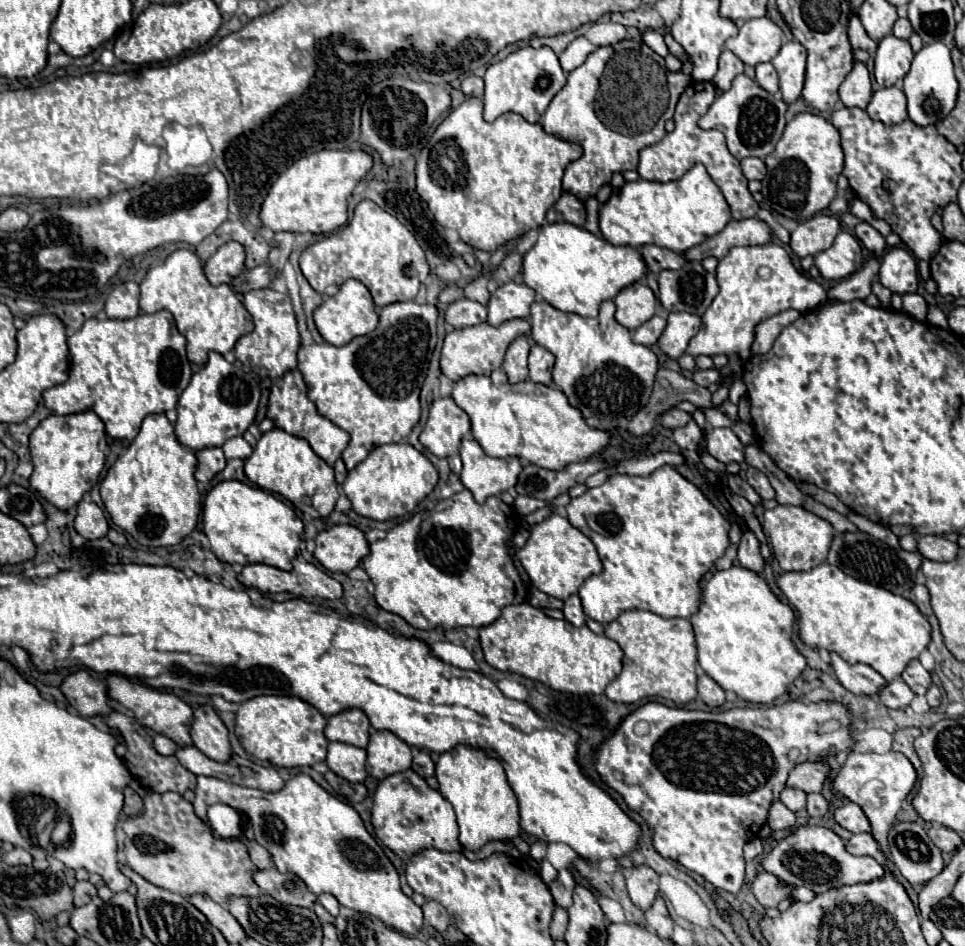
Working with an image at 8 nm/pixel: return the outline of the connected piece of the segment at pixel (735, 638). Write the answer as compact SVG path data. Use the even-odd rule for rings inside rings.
M743 566L715 572L703 588L697 614L691 616L699 666L723 688L757 704L771 704L807 666L791 640L795 612L781 602L767 580Z

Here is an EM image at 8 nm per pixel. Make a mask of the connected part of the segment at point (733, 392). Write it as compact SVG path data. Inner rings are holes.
M738 378L736 379L730 390L729 390L729 395L728 395L728 399L731 400L731 402L733 402L733 404L738 405L739 400L742 396L744 396L747 390L742 378Z

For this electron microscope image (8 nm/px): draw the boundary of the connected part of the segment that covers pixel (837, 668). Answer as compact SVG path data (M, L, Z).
M831 652L831 668L837 680L853 694L875 694L881 686L887 684L887 680L871 666L865 668L863 664L847 664L837 652Z

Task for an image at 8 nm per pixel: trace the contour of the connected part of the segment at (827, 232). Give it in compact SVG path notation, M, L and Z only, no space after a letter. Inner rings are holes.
M815 214L811 220L801 222L791 232L791 250L803 258L803 256L815 256L821 250L827 250L835 236L839 234L839 218L831 214Z

